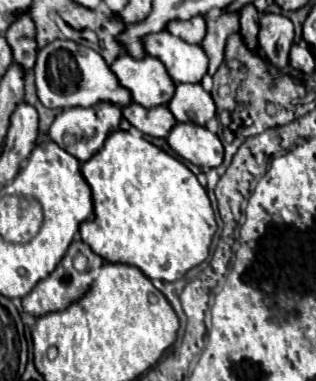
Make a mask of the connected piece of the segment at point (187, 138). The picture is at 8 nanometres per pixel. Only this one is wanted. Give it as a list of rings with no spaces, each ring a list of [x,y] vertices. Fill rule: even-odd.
[[[176,124],[166,140],[180,158],[196,166],[216,168],[224,160],[224,148],[220,138],[204,126]]]

